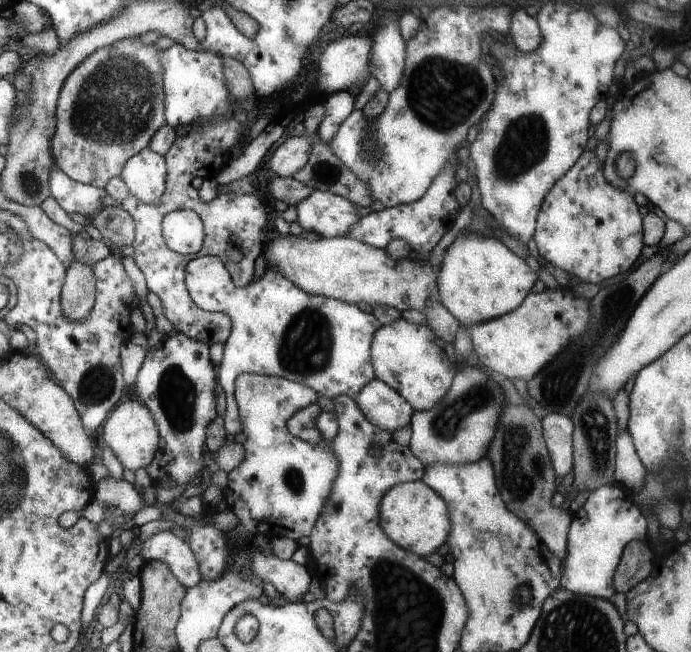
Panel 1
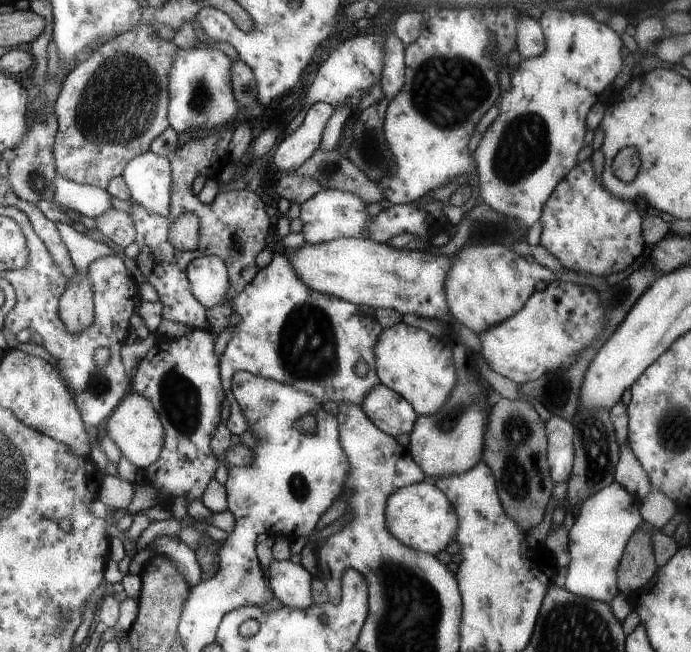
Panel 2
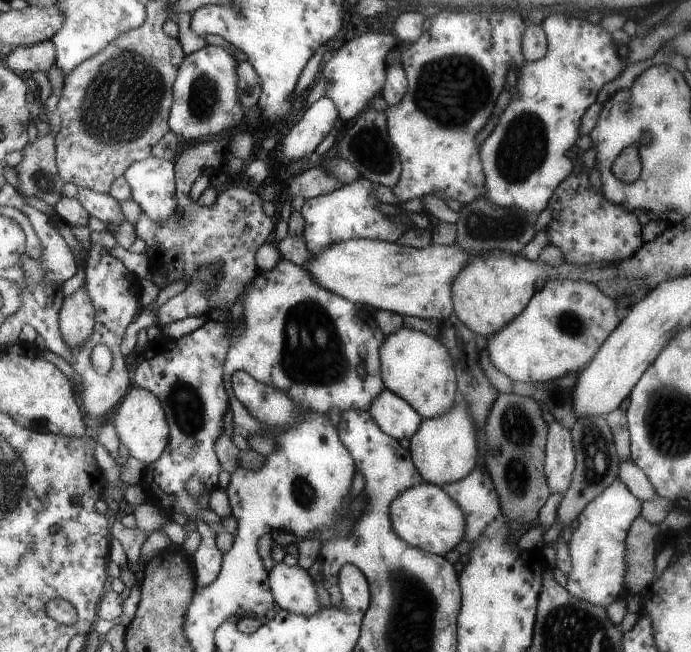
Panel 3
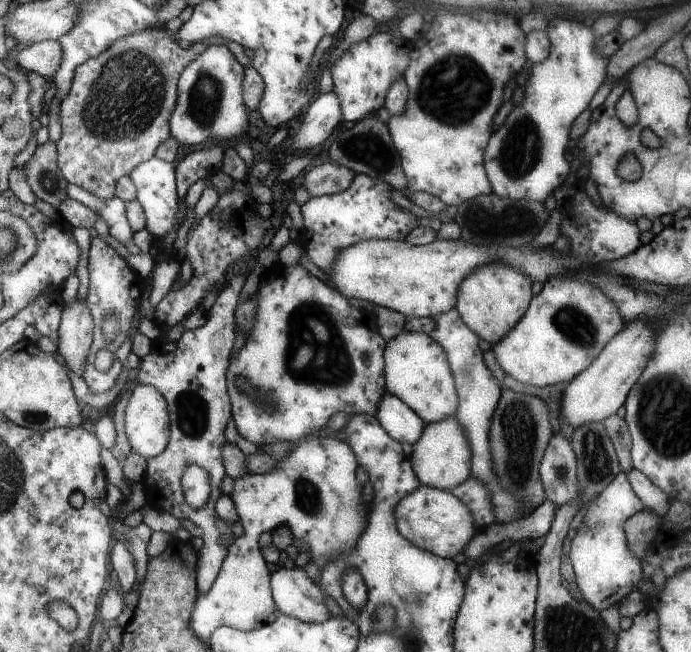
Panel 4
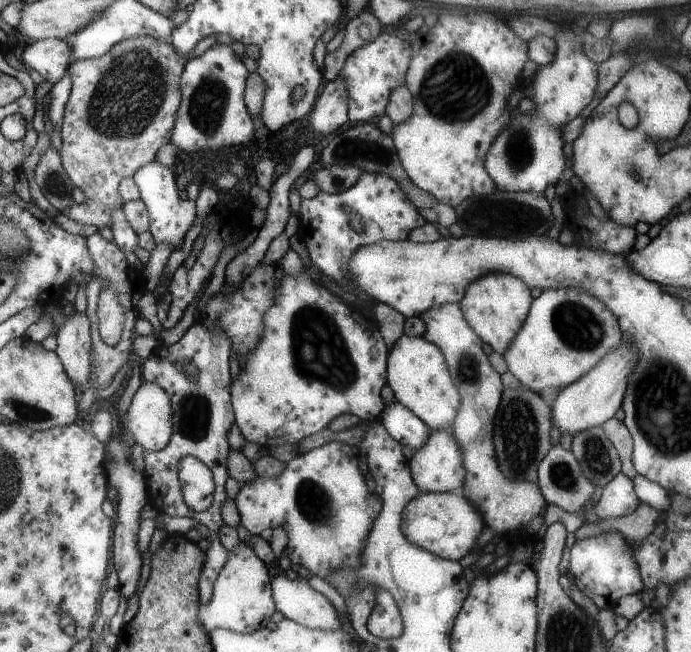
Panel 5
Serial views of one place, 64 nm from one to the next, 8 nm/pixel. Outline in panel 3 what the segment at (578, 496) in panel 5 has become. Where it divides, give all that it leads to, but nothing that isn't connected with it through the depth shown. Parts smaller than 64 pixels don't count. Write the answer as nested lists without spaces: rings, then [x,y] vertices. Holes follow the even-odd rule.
[[[557,422],[549,424],[543,474],[551,494],[561,492],[565,496],[565,492],[571,486],[575,466],[577,460],[575,460],[575,446],[573,446],[571,432],[561,428]]]

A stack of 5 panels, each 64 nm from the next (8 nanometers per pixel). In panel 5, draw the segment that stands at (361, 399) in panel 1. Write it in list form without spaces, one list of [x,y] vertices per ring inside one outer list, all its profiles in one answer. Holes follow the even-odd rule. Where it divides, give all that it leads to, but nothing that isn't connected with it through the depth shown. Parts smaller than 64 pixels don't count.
[[[389,398],[389,408],[385,410],[385,414],[381,414],[381,424],[385,426],[385,430],[393,436],[395,442],[399,442],[401,446],[411,448],[413,452],[421,450],[425,446],[425,442],[429,442],[431,430],[425,422],[421,422],[421,418],[417,418],[409,408],[405,408],[399,402],[393,402]]]

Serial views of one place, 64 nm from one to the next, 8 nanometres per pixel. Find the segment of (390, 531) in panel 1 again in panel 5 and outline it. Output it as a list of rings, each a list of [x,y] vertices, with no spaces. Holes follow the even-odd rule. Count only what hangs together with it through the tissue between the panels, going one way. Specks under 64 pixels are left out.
[[[419,492],[403,510],[401,532],[409,540],[409,546],[417,546],[437,554],[443,560],[459,562],[469,550],[475,548],[479,534],[485,530],[485,522],[481,520],[479,510],[459,492],[445,494],[429,494]]]

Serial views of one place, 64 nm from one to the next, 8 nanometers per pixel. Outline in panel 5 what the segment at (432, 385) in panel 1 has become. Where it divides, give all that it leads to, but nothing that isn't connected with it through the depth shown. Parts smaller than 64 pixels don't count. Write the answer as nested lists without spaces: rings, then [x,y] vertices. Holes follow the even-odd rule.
[[[401,336],[389,350],[387,370],[389,370],[387,390],[393,402],[399,402],[405,408],[409,408],[417,418],[421,418],[421,422],[429,426],[431,432],[441,432],[451,428],[451,424],[459,414],[461,398],[457,396],[457,390],[453,386],[453,378],[449,374],[449,366],[445,362],[441,348],[427,342],[427,338]]]

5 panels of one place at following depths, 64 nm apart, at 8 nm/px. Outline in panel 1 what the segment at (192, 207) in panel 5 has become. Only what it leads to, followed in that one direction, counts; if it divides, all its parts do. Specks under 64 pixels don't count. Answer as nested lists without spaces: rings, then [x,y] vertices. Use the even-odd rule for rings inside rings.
[[[145,148],[141,154],[135,154],[125,162],[123,180],[131,194],[137,194],[143,202],[159,202],[167,190],[167,158]]]

